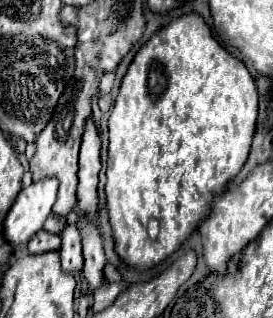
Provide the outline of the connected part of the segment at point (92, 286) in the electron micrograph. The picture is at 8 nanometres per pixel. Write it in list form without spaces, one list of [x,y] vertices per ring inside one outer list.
[[[79,219],[79,231],[83,233],[83,257],[85,257],[83,277],[87,281],[89,295],[95,295],[97,289],[109,285],[109,281],[103,275],[103,267],[105,267],[103,243],[101,243],[97,227],[91,225],[89,221]]]

